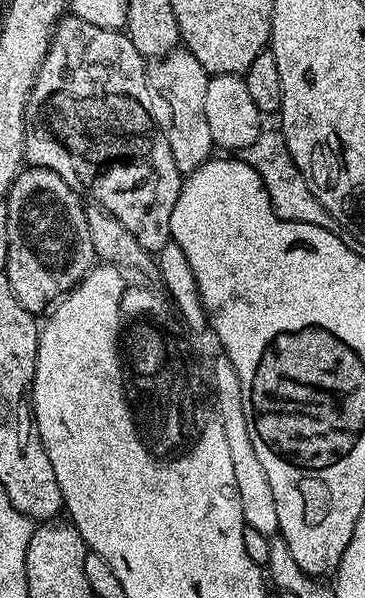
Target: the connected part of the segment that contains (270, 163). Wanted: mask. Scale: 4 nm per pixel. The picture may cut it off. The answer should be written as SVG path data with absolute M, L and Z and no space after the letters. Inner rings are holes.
M260 130L257 141L253 141L253 145L243 148L241 158L261 177L271 197L275 212L282 219L288 219L294 223L317 225L326 231L338 232L340 230L339 222L321 205L319 198L311 192L311 185L301 173L301 169L297 169L282 130Z

